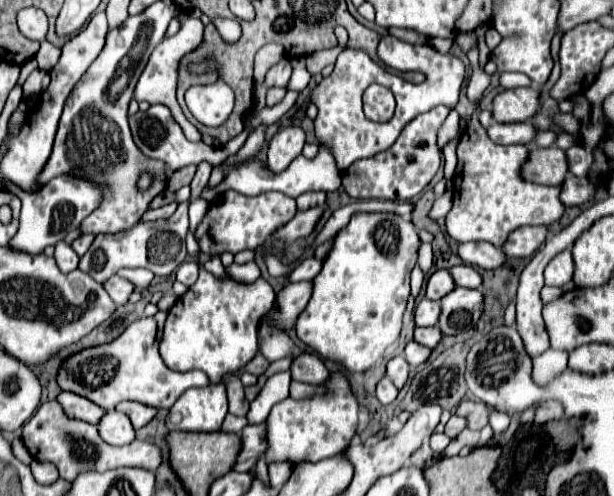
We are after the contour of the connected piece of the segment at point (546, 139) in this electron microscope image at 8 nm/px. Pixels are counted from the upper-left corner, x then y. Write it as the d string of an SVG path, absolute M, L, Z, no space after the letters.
M555 130L541 132L541 134L535 138L535 146L541 146L541 148L551 148L551 146L555 146L557 136L559 136L559 134L557 134Z

